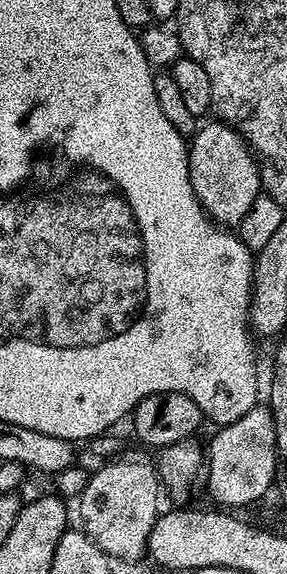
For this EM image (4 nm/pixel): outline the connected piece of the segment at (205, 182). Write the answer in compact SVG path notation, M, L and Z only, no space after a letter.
M213 120L213 125L201 124L188 147L188 170L194 195L209 218L220 227L239 226L240 220L250 211L254 199L261 196L260 167L241 137L231 125Z

